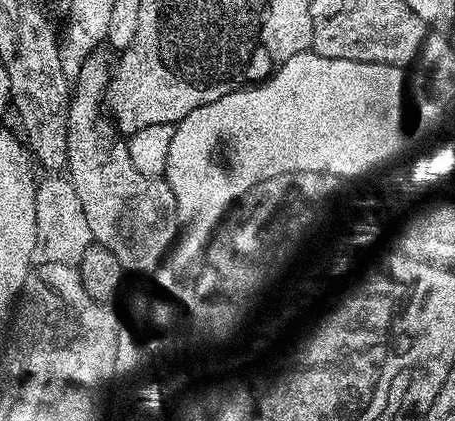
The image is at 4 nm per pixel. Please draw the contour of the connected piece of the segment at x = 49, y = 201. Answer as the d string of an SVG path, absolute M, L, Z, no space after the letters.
M45 177L37 184L35 193L35 229L37 230L36 258L42 263L55 265L80 264L83 253L87 253L90 243L94 242L79 193L68 177Z

